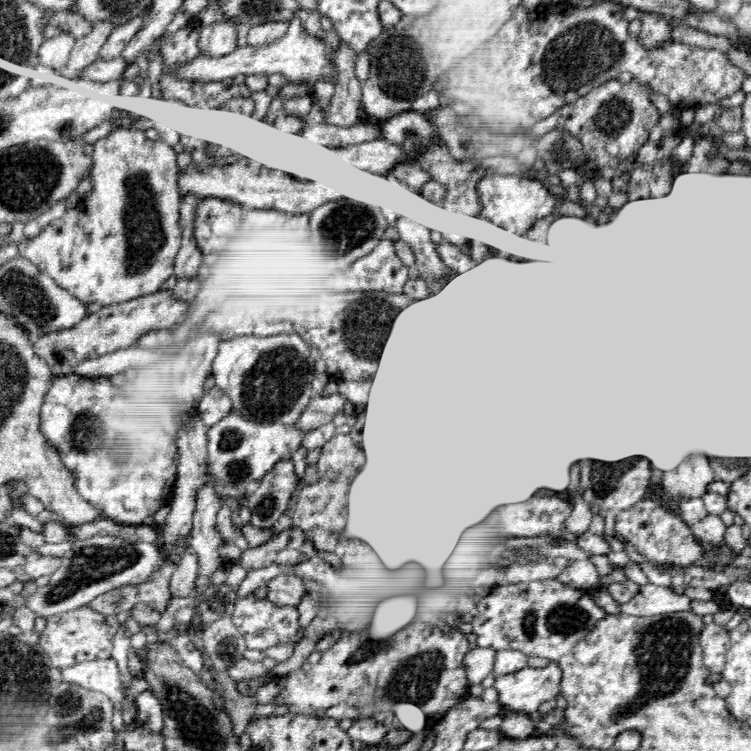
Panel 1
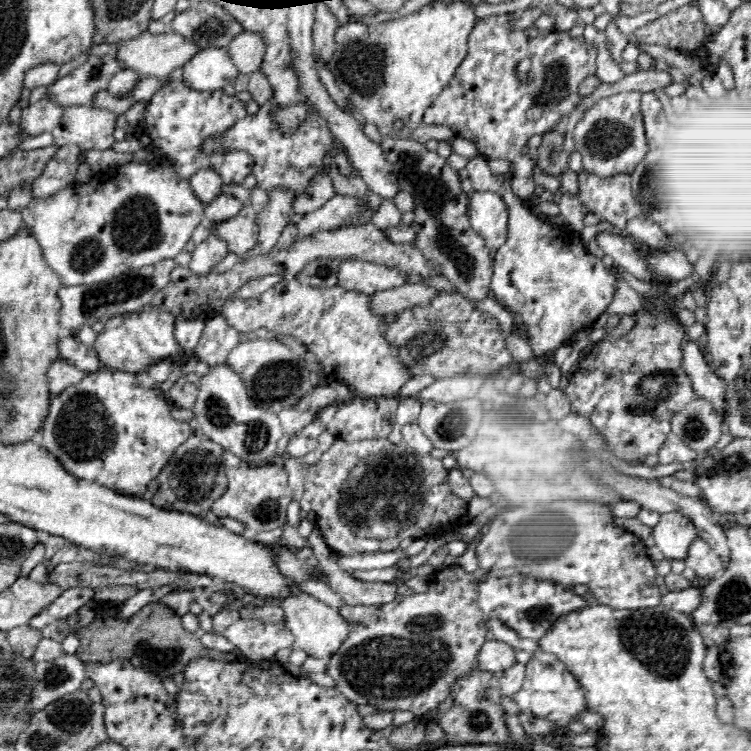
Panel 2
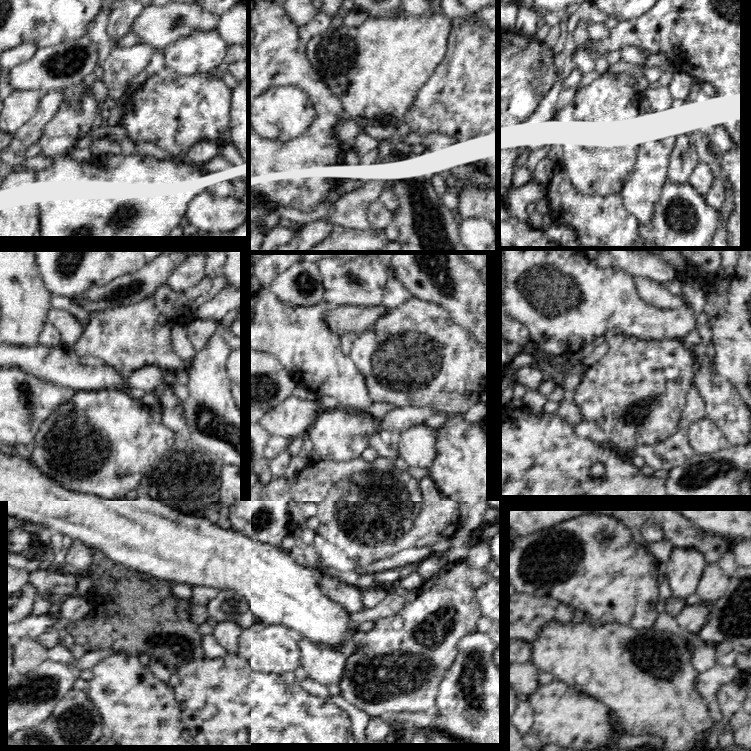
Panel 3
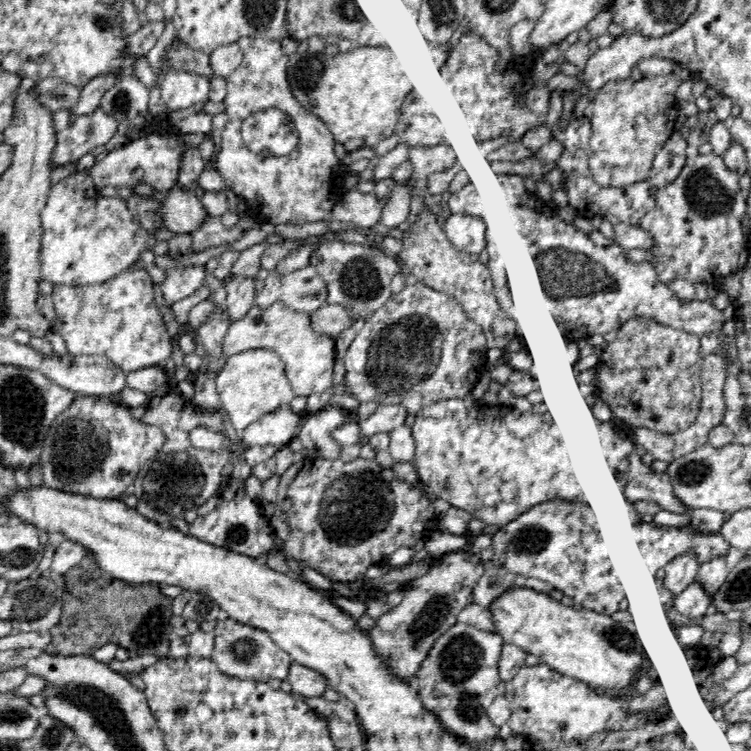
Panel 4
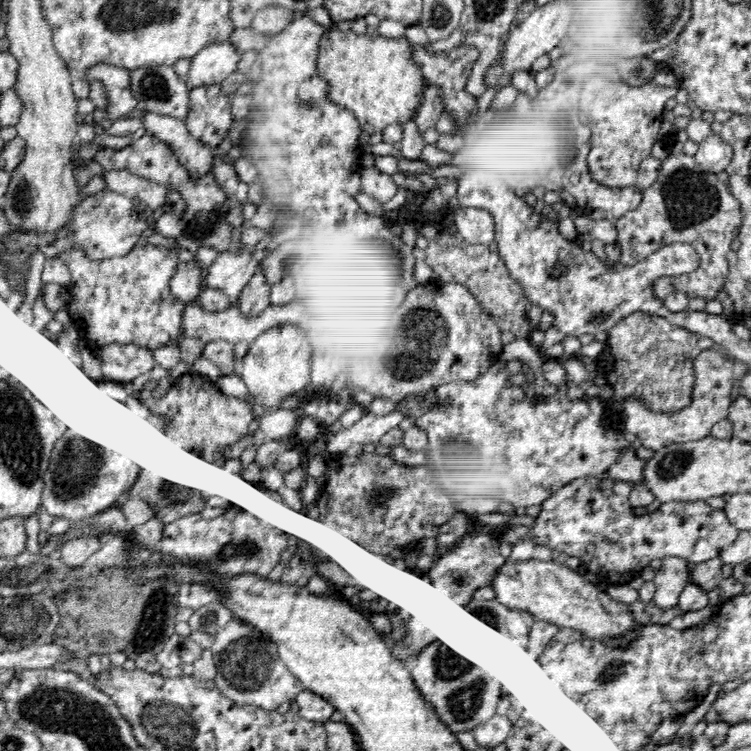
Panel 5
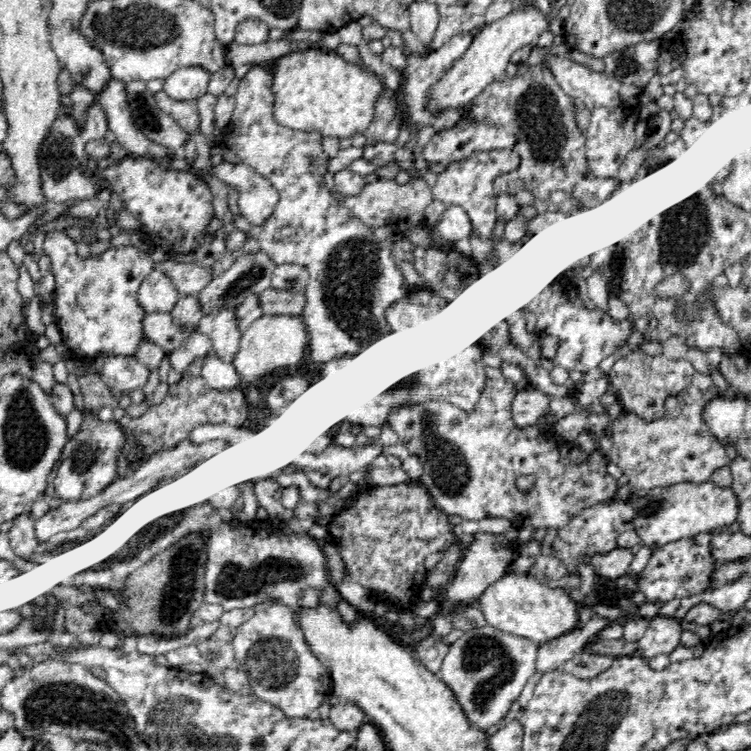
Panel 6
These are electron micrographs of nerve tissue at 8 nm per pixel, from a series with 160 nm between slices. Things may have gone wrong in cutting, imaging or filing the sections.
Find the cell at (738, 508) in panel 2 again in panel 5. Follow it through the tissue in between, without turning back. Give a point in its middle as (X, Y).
(698, 471)

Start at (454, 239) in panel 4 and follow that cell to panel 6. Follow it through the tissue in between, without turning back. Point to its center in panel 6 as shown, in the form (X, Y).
(454, 225)

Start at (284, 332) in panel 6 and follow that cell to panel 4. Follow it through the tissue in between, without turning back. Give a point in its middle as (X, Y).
(252, 385)

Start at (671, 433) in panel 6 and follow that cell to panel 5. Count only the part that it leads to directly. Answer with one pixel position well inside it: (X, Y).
(712, 394)

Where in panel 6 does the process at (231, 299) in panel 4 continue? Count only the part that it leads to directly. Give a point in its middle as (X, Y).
(223, 328)

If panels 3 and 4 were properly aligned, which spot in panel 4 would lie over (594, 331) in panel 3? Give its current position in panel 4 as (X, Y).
(607, 312)

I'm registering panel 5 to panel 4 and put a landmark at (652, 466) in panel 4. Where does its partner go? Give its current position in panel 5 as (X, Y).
(653, 453)

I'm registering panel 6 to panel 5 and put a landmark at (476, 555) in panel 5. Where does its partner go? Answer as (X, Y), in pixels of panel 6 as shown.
(478, 581)

